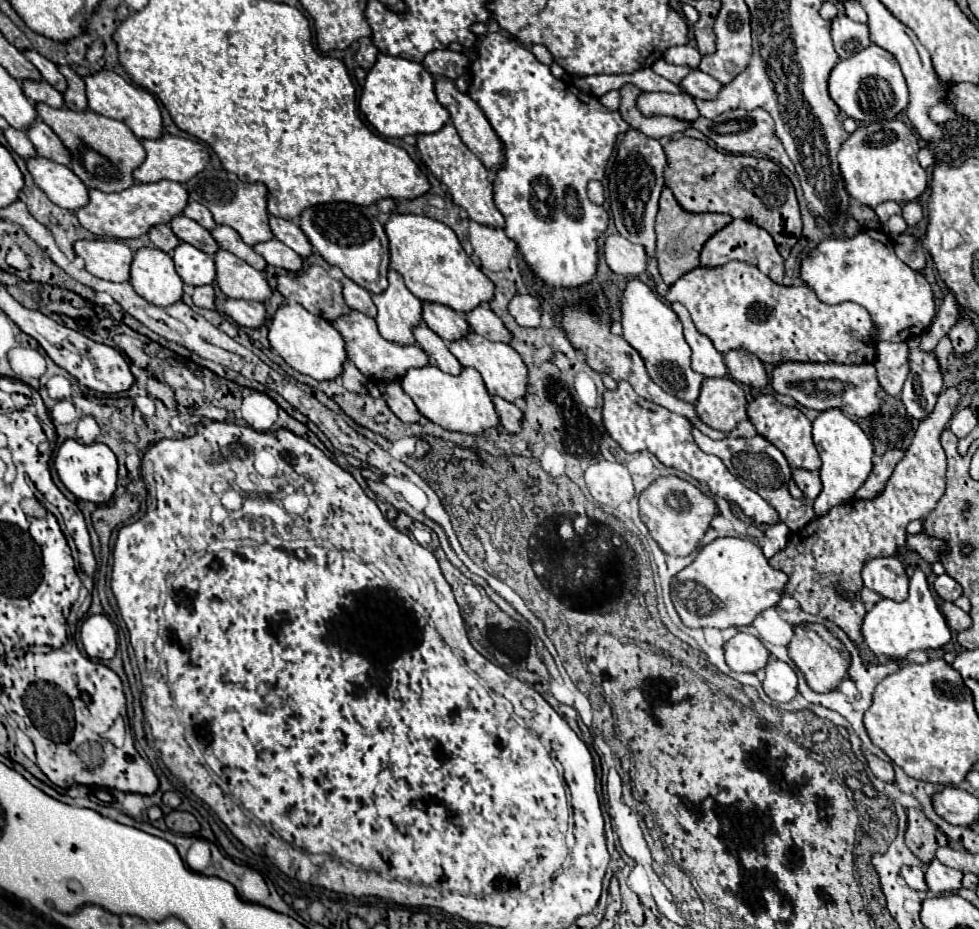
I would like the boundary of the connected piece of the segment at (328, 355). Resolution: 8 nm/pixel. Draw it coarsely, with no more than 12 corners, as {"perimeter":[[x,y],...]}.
{"perimeter":[[296,302],[282,304],[268,342],[314,380],[334,380],[342,336]]}

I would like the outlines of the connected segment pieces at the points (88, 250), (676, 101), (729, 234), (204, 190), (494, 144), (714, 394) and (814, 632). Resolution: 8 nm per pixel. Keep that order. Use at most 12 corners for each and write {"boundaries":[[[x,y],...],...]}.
{"boundaries":[[[78,240],[74,252],[102,280],[126,282],[132,252],[116,240]],[[642,92],[636,108],[644,116],[694,122],[700,114],[686,92]],[[732,220],[704,244],[704,268],[748,262],[782,284],[784,258],[772,236]],[[212,156],[184,186],[248,246],[274,238],[266,186]],[[434,78],[434,92],[470,152],[490,170],[502,144],[482,110],[454,82]],[[704,378],[698,418],[732,432],[746,418],[746,396],[728,378]],[[798,624],[788,656],[814,692],[836,690],[850,664],[820,624]]]}

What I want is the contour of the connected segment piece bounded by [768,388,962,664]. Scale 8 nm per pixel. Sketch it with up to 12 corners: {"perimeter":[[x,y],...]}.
{"perimeter":[[938,396],[886,488],[790,534],[768,564],[866,664],[862,566],[896,556],[946,486]]}

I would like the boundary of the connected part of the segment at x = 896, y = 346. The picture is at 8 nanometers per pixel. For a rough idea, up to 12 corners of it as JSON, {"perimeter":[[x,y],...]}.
{"perimeter":[[878,342],[874,368],[890,396],[910,372],[906,342]]}

